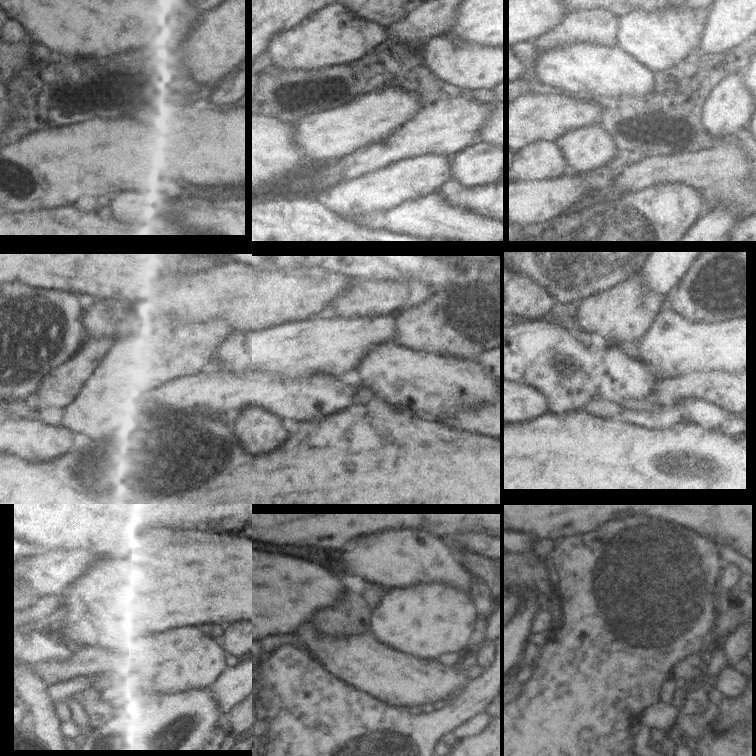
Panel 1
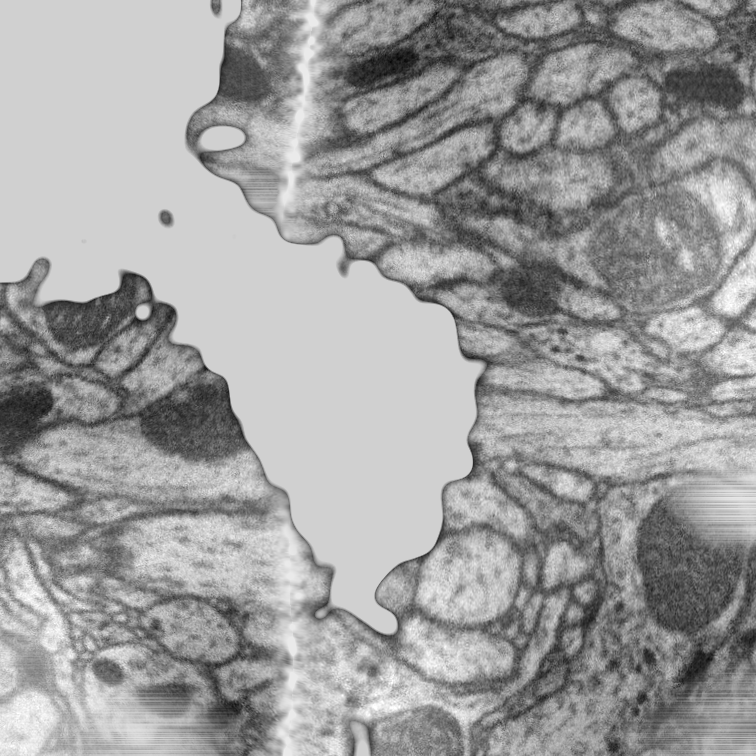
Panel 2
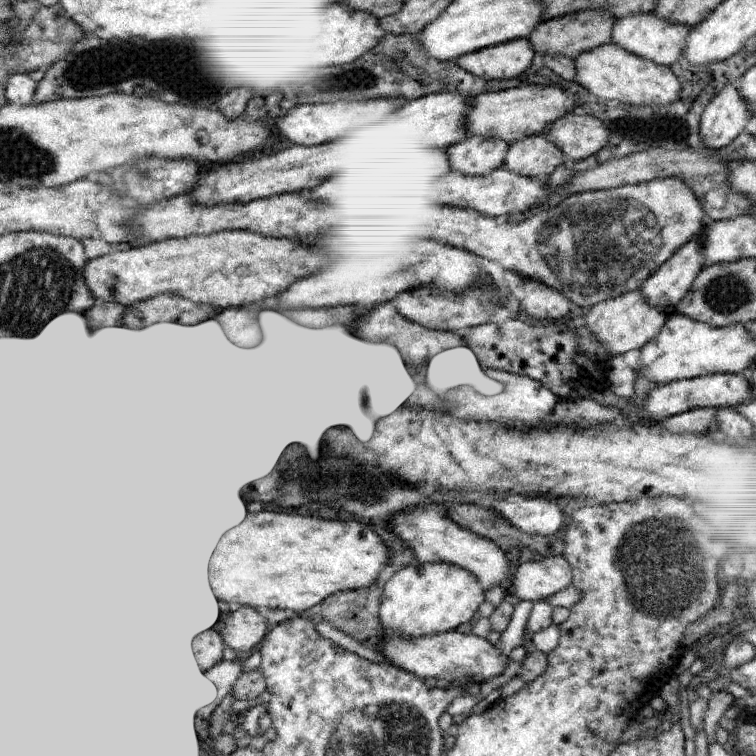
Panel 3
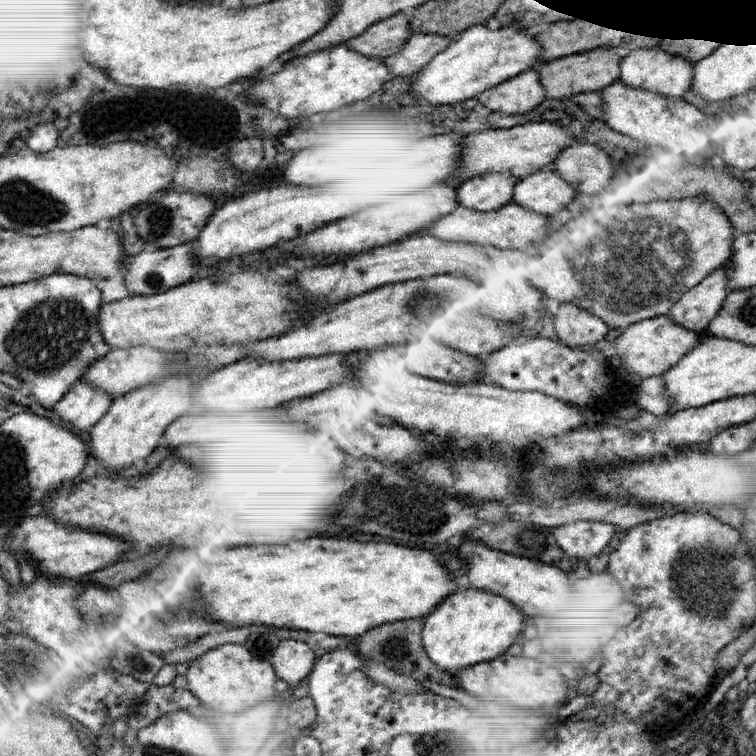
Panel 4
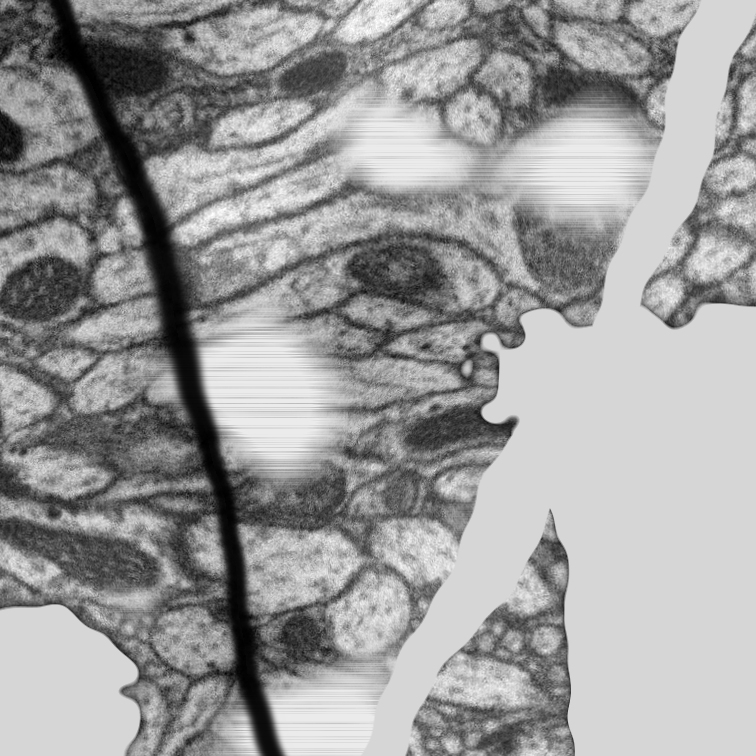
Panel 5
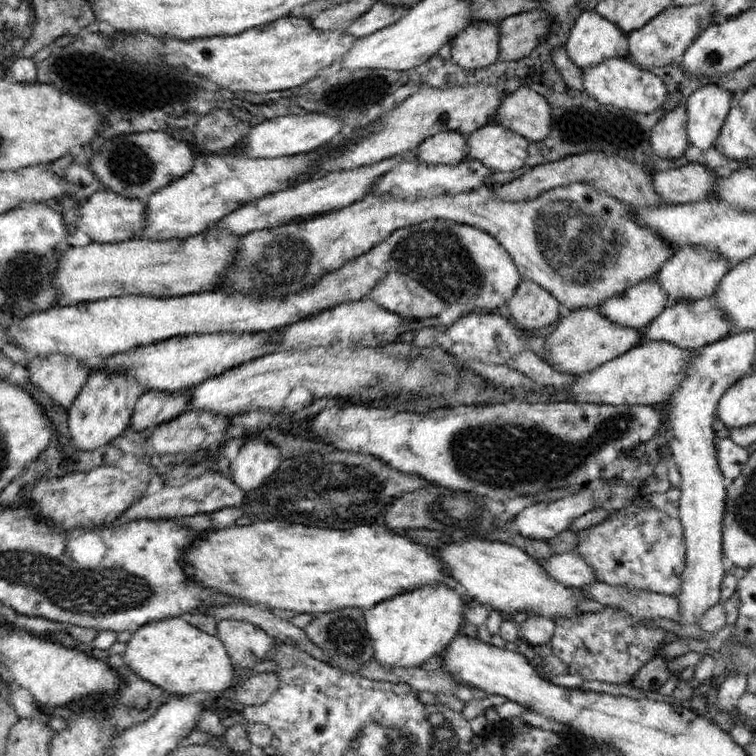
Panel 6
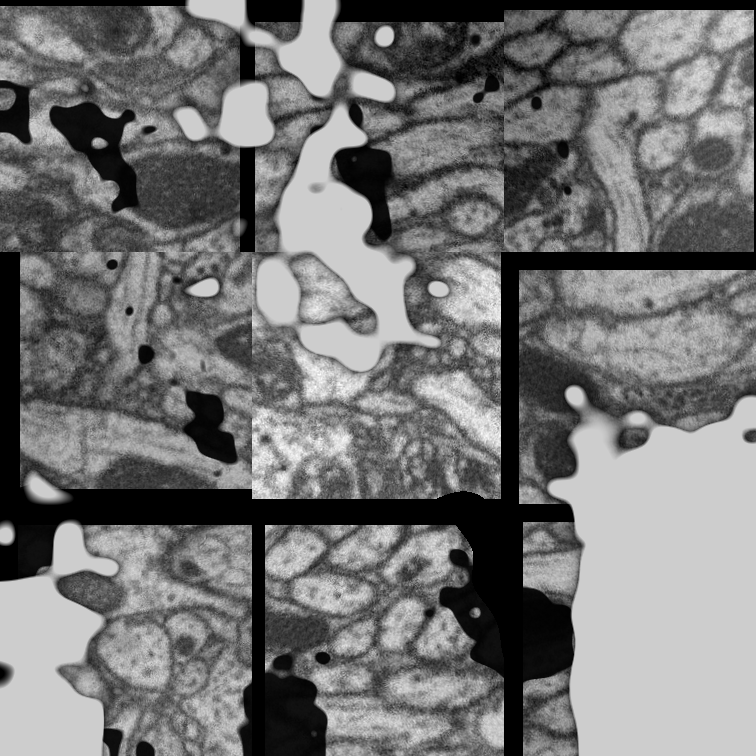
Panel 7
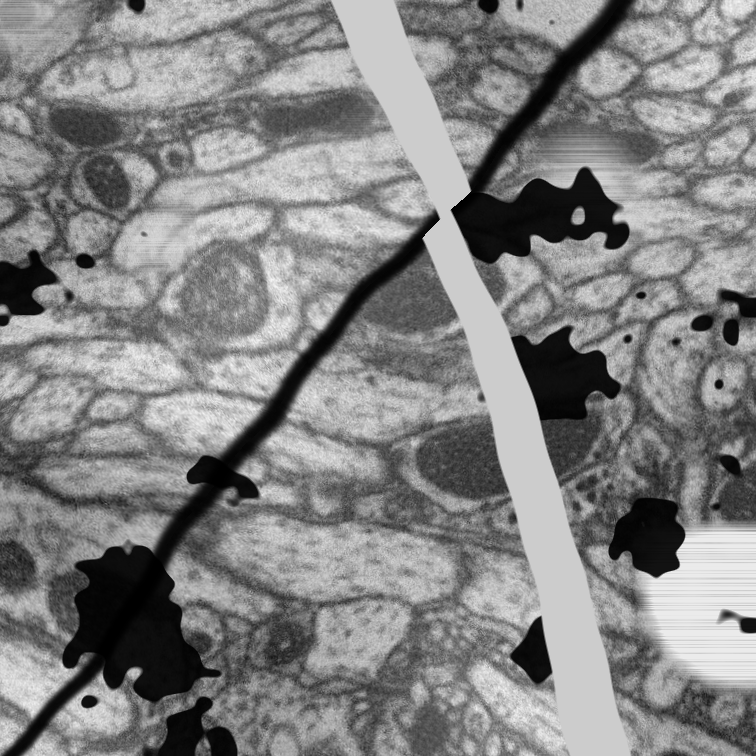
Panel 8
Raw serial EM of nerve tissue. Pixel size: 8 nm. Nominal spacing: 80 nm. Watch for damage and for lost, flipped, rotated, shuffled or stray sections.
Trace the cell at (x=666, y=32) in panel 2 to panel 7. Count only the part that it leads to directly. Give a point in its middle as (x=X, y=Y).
(x=330, y=592)

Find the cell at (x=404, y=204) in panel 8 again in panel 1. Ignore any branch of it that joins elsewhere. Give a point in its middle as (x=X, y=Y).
(x=483, y=163)

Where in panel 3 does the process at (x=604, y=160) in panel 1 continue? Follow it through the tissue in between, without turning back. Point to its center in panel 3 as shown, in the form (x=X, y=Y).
(x=578, y=136)

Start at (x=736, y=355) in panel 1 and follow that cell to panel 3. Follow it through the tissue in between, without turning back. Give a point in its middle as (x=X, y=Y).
(x=684, y=349)

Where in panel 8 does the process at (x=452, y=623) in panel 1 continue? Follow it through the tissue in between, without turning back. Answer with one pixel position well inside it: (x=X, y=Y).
(x=355, y=636)

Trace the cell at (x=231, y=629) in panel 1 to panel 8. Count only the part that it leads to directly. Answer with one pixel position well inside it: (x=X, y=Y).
(x=205, y=636)

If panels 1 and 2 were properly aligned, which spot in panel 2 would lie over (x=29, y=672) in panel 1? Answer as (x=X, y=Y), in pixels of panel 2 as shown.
(x=41, y=594)

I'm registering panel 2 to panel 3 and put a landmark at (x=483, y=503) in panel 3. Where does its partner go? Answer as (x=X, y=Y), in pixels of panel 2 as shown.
(x=518, y=466)

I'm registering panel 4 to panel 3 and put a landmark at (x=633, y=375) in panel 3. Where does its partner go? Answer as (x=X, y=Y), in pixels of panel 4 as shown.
(x=676, y=392)

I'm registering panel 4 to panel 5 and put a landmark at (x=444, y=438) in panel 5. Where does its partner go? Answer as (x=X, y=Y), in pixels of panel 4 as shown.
(x=562, y=488)

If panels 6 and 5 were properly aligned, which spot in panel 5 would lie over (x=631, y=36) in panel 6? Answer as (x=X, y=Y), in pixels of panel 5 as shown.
(x=622, y=6)

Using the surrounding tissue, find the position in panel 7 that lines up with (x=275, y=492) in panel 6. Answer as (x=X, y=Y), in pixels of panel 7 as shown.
(x=503, y=234)

